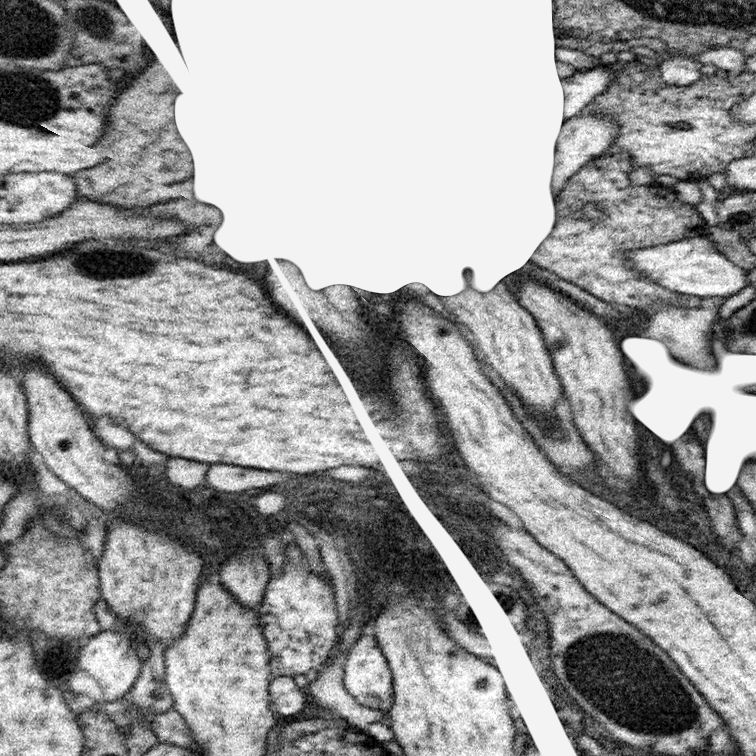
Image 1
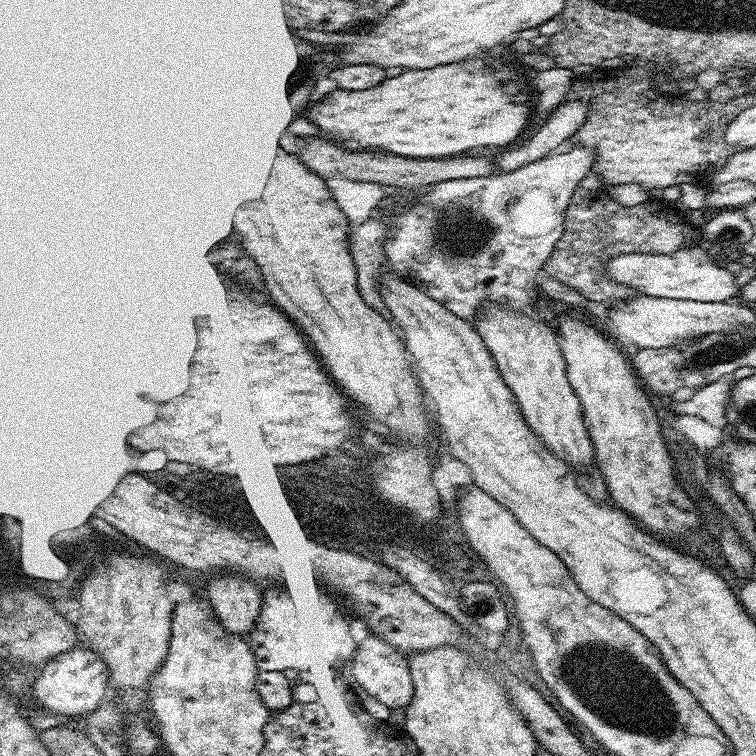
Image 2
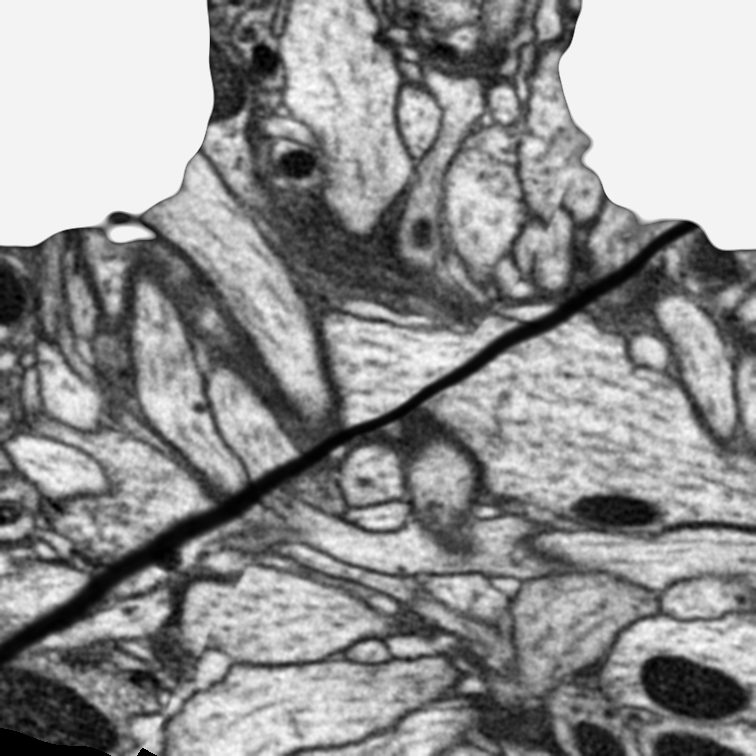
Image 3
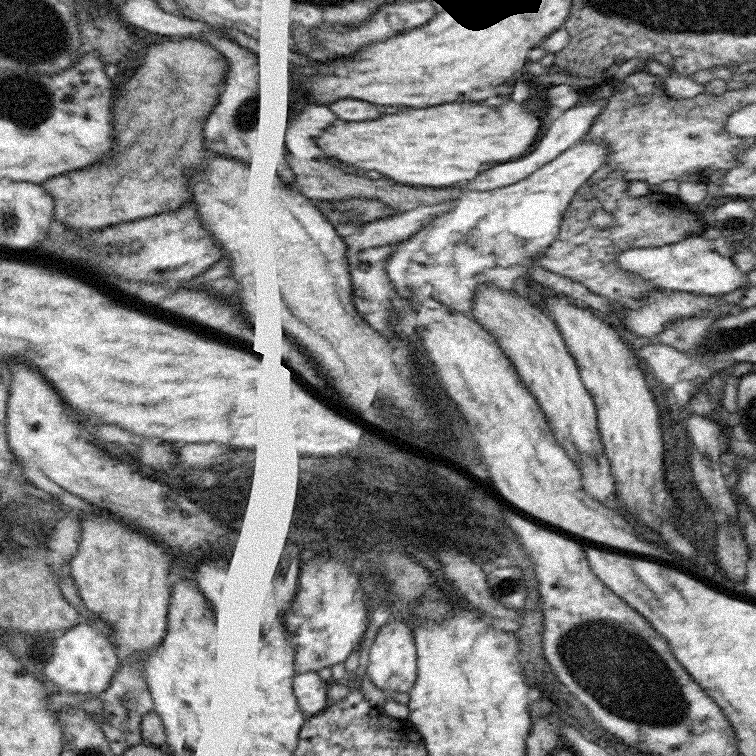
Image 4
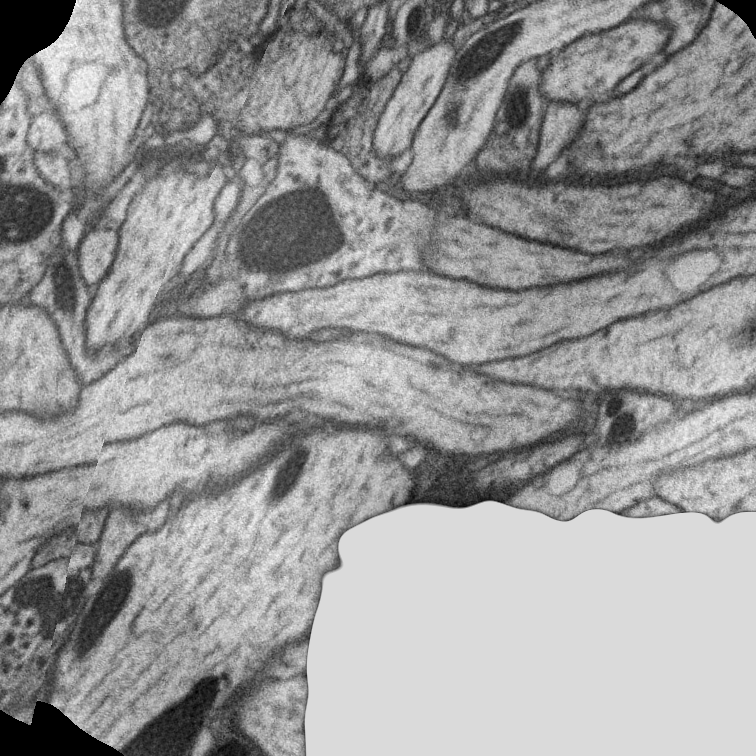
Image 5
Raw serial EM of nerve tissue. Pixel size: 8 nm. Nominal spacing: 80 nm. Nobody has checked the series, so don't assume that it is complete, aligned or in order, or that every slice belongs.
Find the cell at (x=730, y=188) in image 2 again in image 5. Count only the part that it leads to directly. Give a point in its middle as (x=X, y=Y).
(x=372, y=31)

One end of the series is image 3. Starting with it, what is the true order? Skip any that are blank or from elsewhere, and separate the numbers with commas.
3, 1, 4, 2, 5

